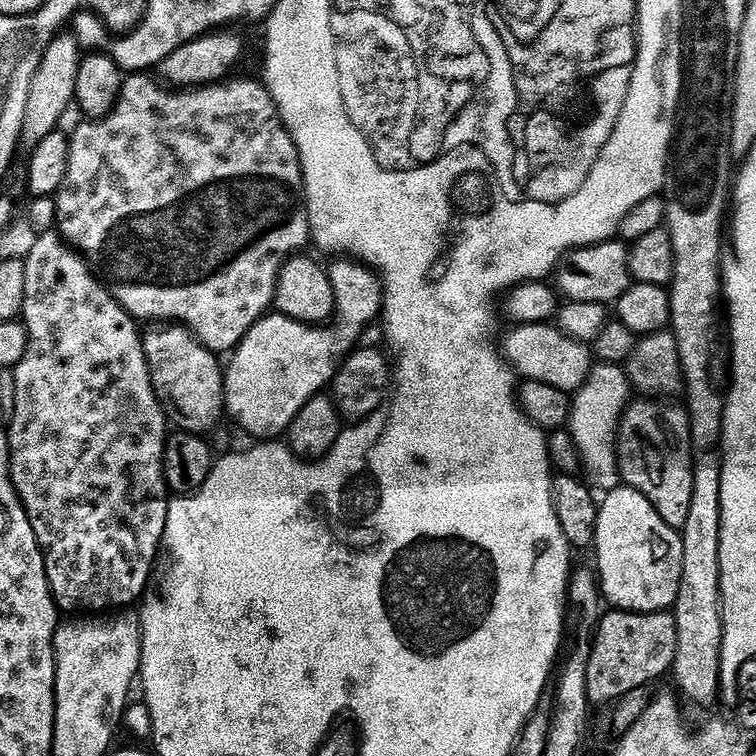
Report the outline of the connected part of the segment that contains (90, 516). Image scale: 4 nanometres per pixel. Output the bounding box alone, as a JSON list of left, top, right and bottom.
[7,231,170,610]

